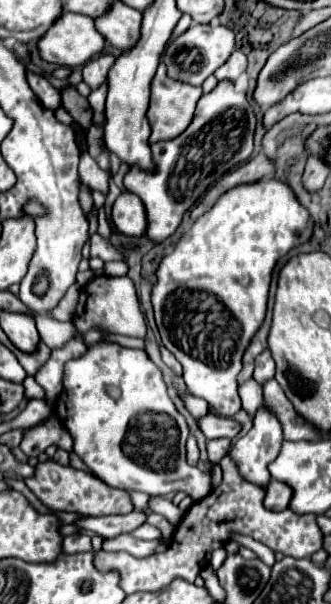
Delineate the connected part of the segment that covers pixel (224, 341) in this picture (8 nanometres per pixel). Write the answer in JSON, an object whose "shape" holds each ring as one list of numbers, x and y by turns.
{"shape":[[276,177,244,183,228,189,210,211,196,219,188,237,184,235,172,253,168,253,156,271,156,285,152,287,152,305,156,325,164,347,168,347,184,369,186,385,192,385,196,397,206,399,220,417,234,417,240,409,236,375,242,369,242,355,264,321,266,303,276,261,288,255,294,247,308,243,314,231,314,219,308,209,300,205,292,187]]}

